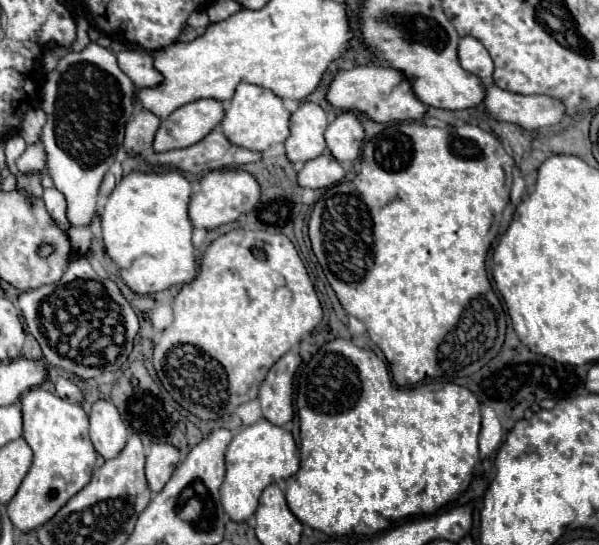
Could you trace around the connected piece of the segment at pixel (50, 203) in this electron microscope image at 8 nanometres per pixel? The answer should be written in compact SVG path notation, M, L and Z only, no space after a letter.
M49 188L49 190L43 192L43 202L45 202L47 212L51 214L51 218L59 224L59 228L61 228L63 232L67 232L71 224L69 224L67 214L65 214L65 196L63 196L59 190Z

